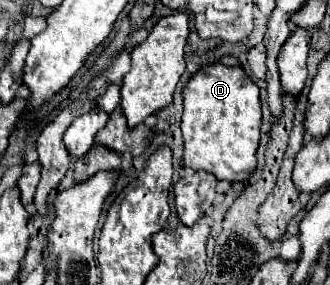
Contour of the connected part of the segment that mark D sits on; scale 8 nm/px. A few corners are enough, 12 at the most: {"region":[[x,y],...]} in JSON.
{"region":[[241,65],[183,89],[187,167],[243,181],[257,167],[259,87]]}

